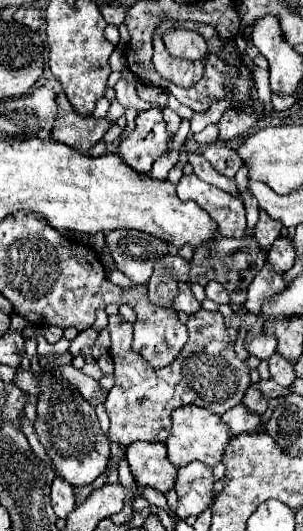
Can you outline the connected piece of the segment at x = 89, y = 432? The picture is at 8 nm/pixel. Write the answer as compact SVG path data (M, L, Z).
M46 375L42 379L36 411L38 421L34 423L34 429L38 439L52 457L58 473L70 485L88 485L106 471L110 463L110 443L98 425L94 407L82 399L82 395L74 391L72 385L58 377L54 379L54 375Z

